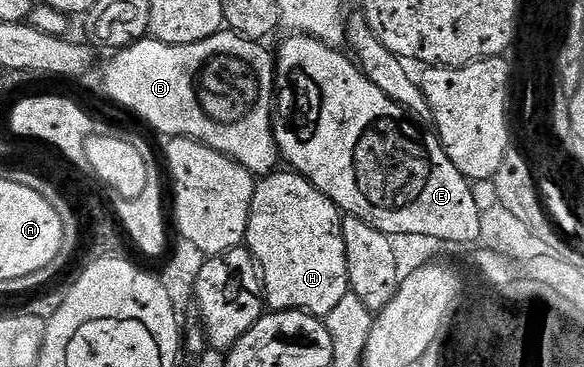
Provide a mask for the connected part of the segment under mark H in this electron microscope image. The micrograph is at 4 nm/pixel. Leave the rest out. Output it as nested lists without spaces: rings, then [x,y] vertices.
[[[293,170],[275,171],[259,179],[254,185],[254,197],[246,217],[245,247],[249,248],[258,263],[264,300],[275,312],[309,312],[325,318],[336,309],[340,300],[351,291],[348,276],[348,258],[342,229],[343,213],[316,186]]]

